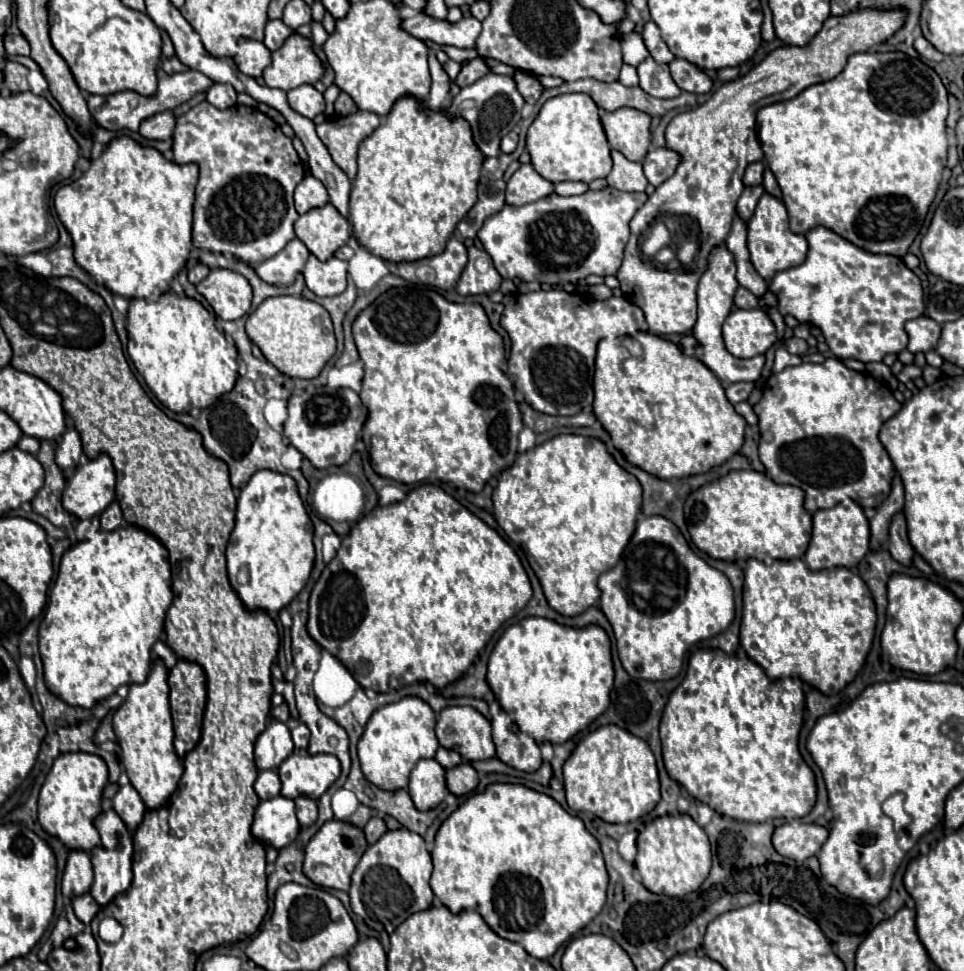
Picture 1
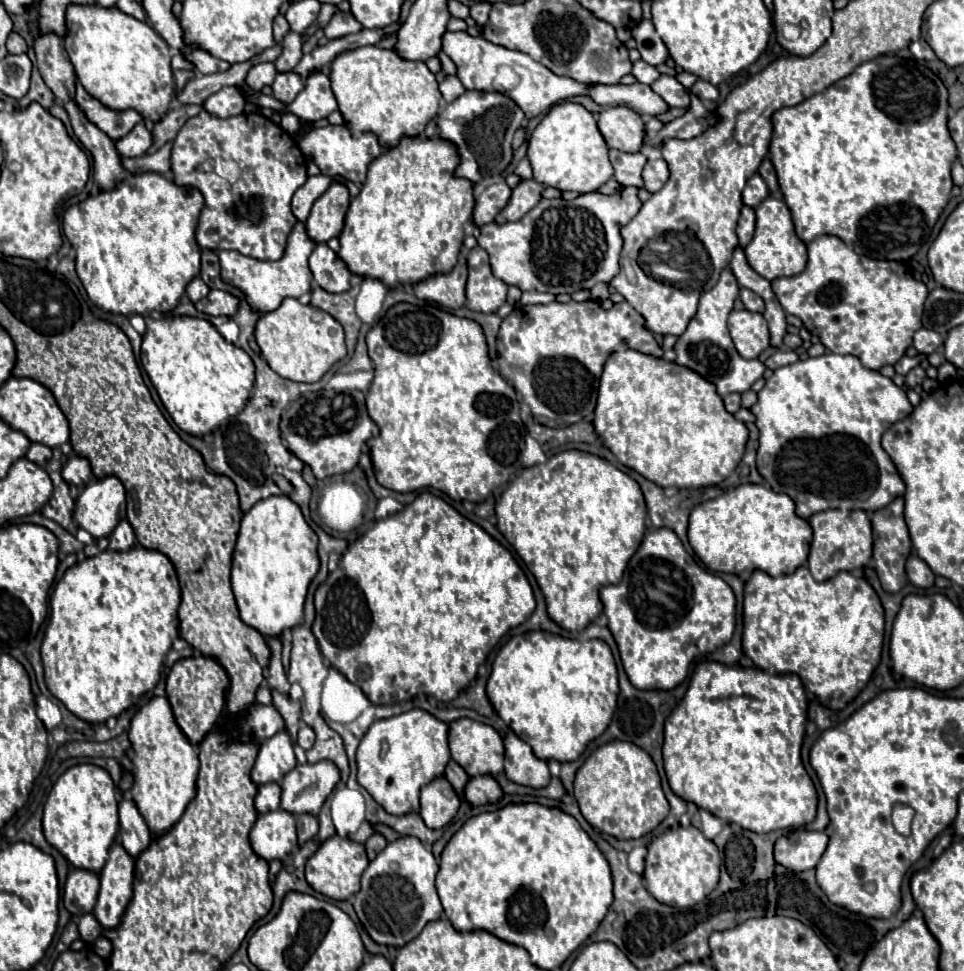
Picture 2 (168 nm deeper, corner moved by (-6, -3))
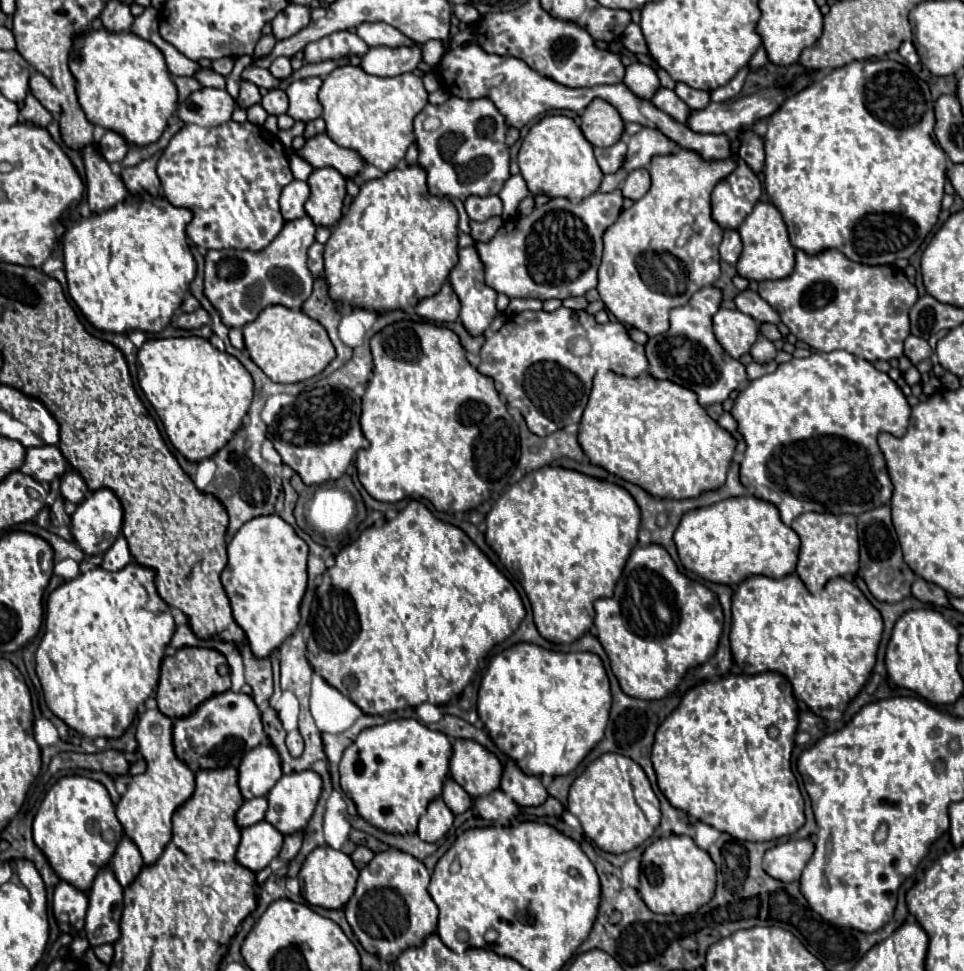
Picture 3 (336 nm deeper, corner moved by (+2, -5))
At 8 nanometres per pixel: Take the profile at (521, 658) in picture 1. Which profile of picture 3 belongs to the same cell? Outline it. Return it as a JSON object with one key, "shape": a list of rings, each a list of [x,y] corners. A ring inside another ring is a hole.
{"shape":[[[520,642],[496,654],[480,682],[478,716],[496,746],[526,774],[572,772],[602,740],[612,694],[604,664],[594,652],[556,652]]]}

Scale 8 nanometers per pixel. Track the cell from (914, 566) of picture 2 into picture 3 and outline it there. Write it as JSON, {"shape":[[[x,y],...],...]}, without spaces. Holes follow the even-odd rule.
{"shape":[[[916,578],[914,584],[912,584],[912,594],[920,600],[920,602],[930,602],[934,606],[948,606],[948,598],[946,598],[946,592],[932,584],[932,582],[926,582],[922,578]]]}

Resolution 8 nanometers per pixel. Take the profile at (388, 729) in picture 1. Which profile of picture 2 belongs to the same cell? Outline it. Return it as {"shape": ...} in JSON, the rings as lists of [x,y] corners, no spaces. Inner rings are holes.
{"shape":[[[418,708],[372,724],[356,750],[358,784],[394,816],[418,812],[422,786],[442,776],[448,762],[448,726]]]}

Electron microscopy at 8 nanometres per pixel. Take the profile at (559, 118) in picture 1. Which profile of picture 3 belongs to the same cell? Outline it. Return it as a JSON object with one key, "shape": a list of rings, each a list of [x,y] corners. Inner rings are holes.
{"shape":[[[544,116],[530,128],[526,138],[522,140],[518,152],[520,174],[524,176],[528,190],[532,194],[546,194],[550,198],[564,196],[572,202],[578,202],[594,194],[604,176],[600,166],[596,166],[592,148],[594,146],[584,138],[580,126],[570,116]]]}

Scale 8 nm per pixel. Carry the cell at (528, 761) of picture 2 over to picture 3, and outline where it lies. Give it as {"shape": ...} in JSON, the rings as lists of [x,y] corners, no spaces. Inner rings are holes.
{"shape":[[[514,760],[506,762],[500,788],[520,806],[538,806],[548,798],[548,792],[540,778],[528,776]]]}

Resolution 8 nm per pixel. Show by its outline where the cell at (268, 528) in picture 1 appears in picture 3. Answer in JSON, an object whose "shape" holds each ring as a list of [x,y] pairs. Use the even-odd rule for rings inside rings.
{"shape":[[[278,514],[248,520],[228,542],[228,564],[222,584],[232,604],[238,626],[246,632],[256,658],[266,658],[278,648],[300,622],[300,600],[306,592],[308,544]]]}

